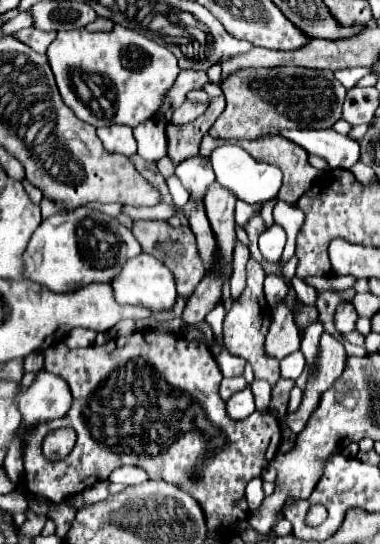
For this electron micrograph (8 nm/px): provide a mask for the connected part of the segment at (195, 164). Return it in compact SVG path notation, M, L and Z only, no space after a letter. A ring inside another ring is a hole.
M192 157L176 165L176 177L190 193L190 201L202 201L208 187L216 181L208 157Z

